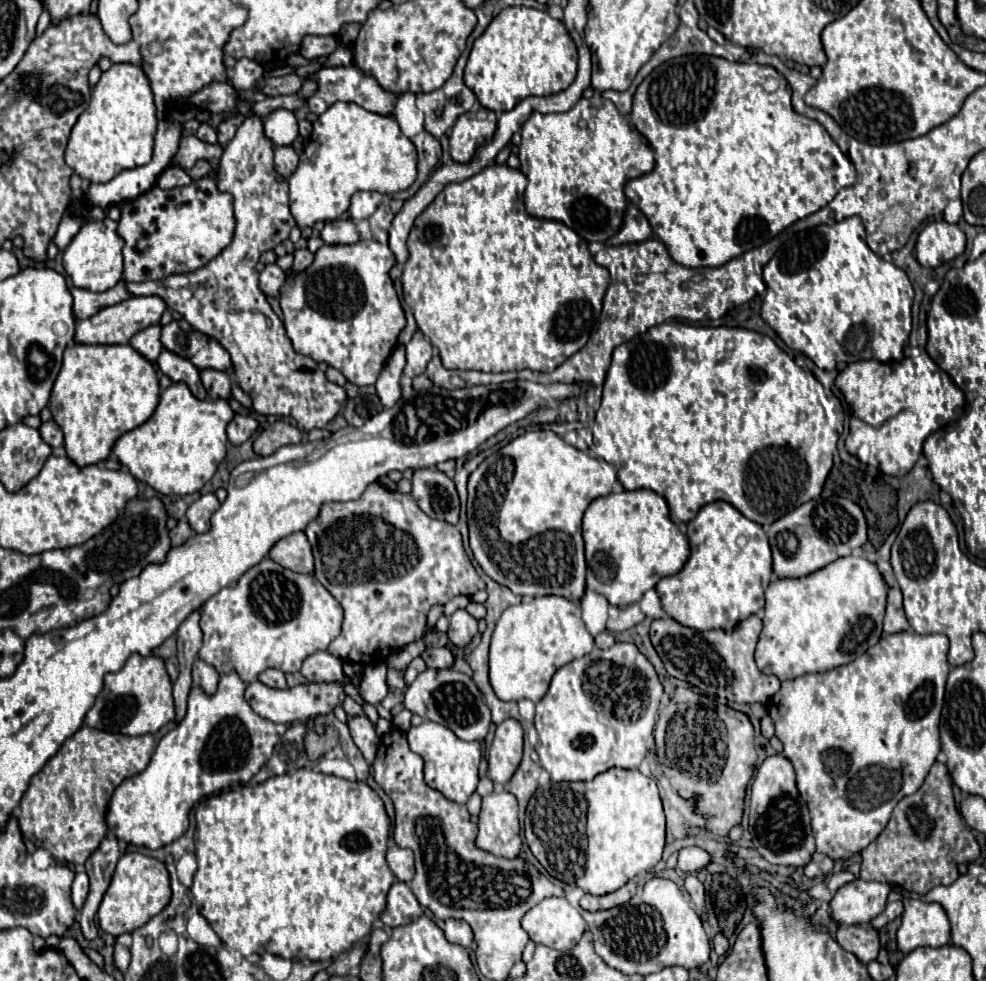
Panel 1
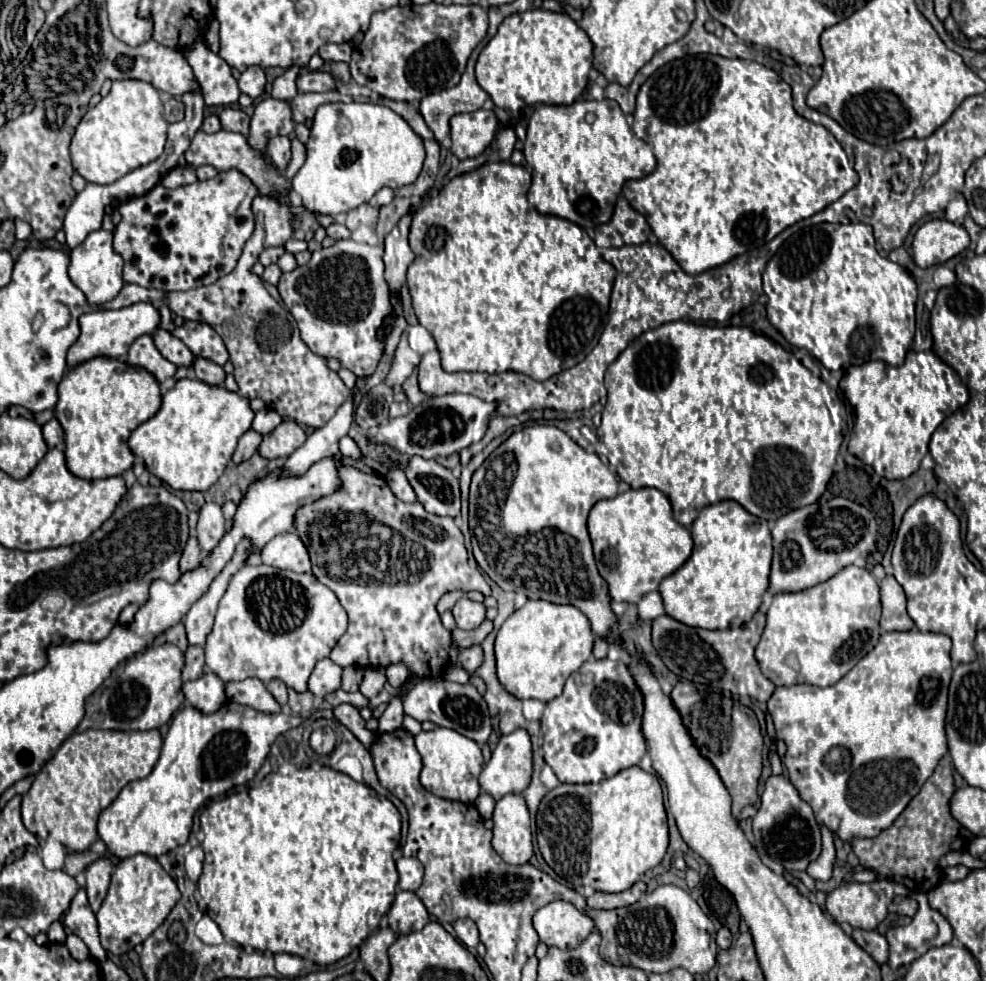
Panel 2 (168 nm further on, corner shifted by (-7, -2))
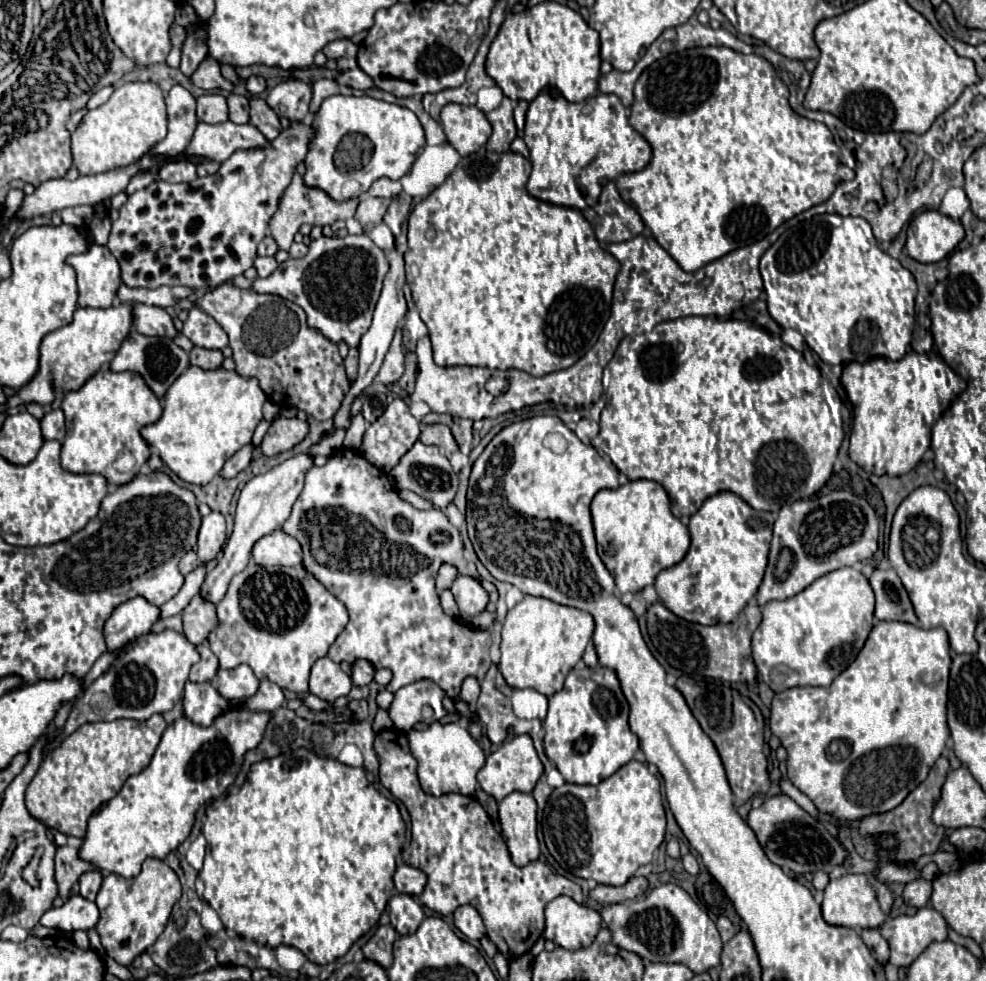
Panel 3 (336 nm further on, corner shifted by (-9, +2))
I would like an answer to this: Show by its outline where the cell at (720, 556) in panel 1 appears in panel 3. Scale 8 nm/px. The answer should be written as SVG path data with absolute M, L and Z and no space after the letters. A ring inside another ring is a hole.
M733 492L709 496L709 500L705 500L705 504L689 520L689 552L673 568L659 572L655 580L659 600L675 616L689 622L727 624L737 620L739 612L757 594L763 580L771 530L771 512L751 508Z

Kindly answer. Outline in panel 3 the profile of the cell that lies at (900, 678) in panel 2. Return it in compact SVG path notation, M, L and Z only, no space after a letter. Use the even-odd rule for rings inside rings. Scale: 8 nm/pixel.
M877 622L873 630L869 632L865 646L861 648L859 656L853 660L849 668L845 668L829 688L789 688L785 692L775 694L773 704L771 704L771 718L769 718L769 728L771 732L781 740L781 746L787 750L787 776L797 786L805 796L811 798L811 802L827 814L835 814L839 820L861 820L863 816L869 814L879 814L893 810L899 806L905 796L915 790L929 774L933 768L935 760L941 756L947 738L949 738L949 728L947 728L947 716L945 716L945 704L947 704L947 682L949 682L949 666L951 666L951 656L949 656L949 638L943 628L931 628L923 630L919 626L907 624L907 622Z

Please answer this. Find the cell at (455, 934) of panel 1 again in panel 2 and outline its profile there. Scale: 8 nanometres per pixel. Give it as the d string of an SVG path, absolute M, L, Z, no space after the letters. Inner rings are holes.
M469 918L457 920L457 922L453 924L453 928L455 928L457 938L459 938L465 946L475 948L475 946L479 944L479 932L477 932L477 926L475 926L473 920L469 920Z

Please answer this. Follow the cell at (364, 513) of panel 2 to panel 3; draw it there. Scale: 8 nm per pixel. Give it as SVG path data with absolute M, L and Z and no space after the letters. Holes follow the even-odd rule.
M343 448L331 454L323 466L313 466L305 474L305 486L281 530L301 544L305 570L349 610L349 622L327 654L333 662L353 664L363 658L375 668L391 670L393 678L387 684L389 692L397 692L411 682L427 678L441 686L447 696L457 698L467 676L479 682L483 680L493 664L489 656L491 634L487 630L457 624L455 618L443 612L435 590L435 576L443 562L453 564L461 574L479 578L475 564L463 558L463 542L457 528L441 510L417 510L399 496L385 472L371 466L363 456L357 456L357 450Z

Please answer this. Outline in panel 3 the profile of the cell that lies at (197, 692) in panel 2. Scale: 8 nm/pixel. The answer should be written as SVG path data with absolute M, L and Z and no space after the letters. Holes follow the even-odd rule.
M187 682L185 696L183 696L183 712L195 724L209 726L221 712L229 708L229 702L215 690L213 684L203 682Z

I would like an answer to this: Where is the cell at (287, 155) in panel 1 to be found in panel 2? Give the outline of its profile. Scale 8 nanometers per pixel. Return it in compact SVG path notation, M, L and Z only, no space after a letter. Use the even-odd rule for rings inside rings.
M275 136L269 140L269 146L267 146L267 154L271 158L271 162L279 168L279 170L285 170L291 162L291 144L289 144L289 138L287 136Z

